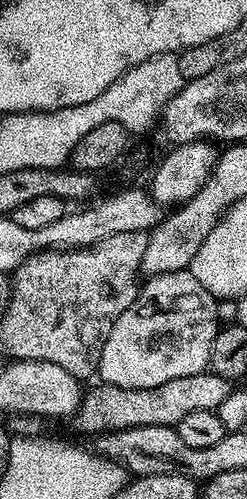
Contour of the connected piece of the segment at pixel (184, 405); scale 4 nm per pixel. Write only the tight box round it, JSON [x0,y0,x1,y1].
[78,371,230,435]

